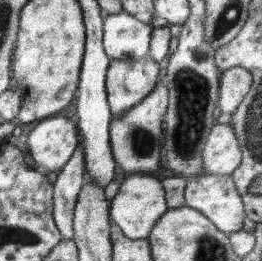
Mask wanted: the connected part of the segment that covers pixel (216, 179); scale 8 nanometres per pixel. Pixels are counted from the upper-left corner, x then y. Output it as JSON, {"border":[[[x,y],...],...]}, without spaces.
{"border":[[[202,173],[187,181],[185,205],[195,208],[226,235],[242,230],[245,208],[231,175]]]}

